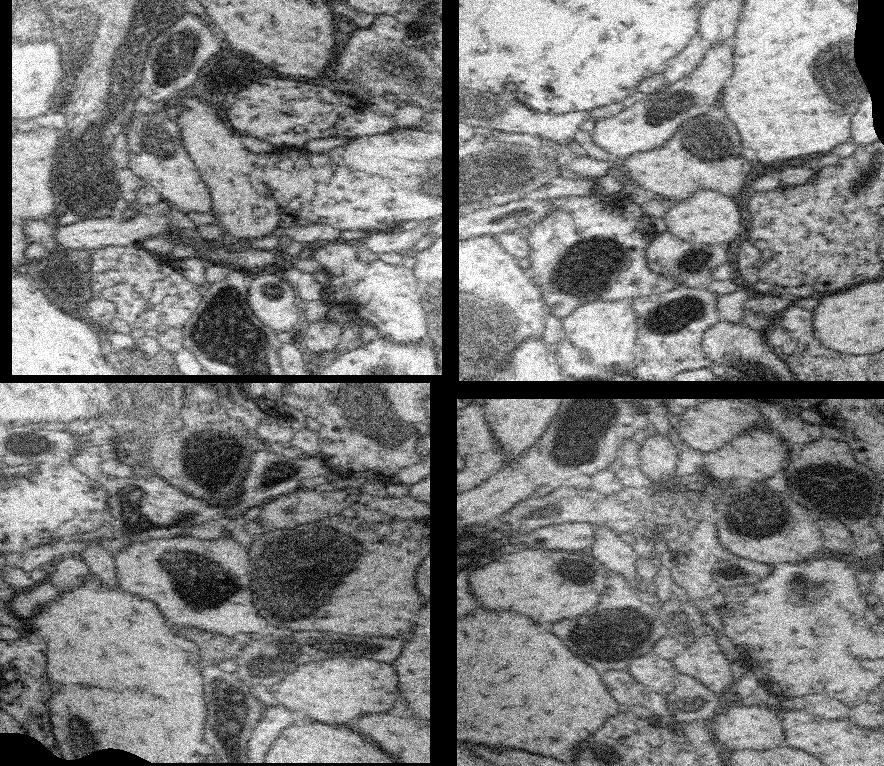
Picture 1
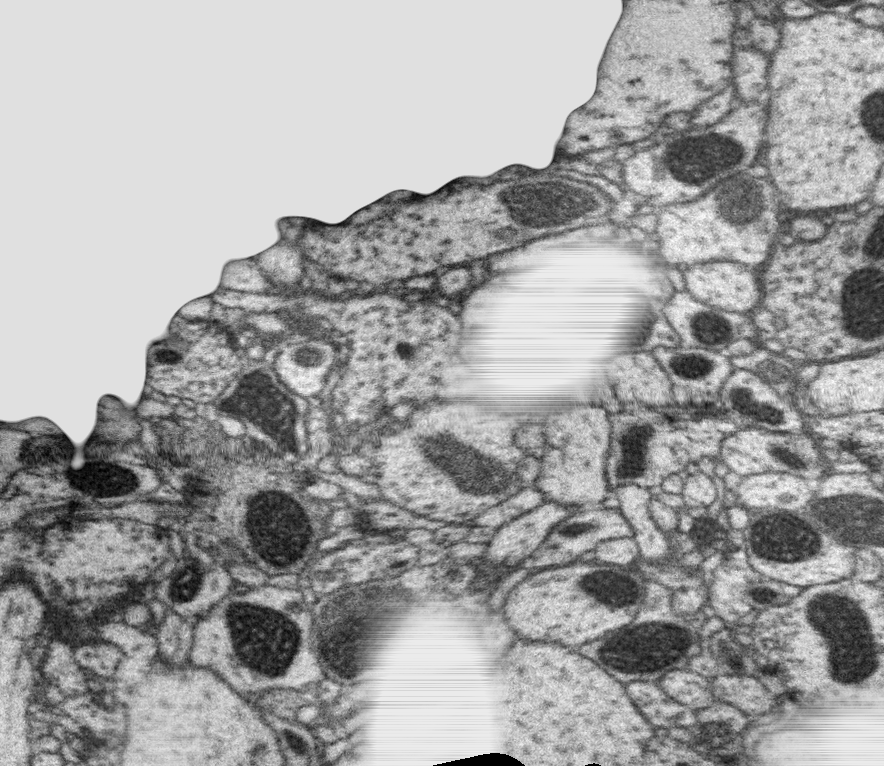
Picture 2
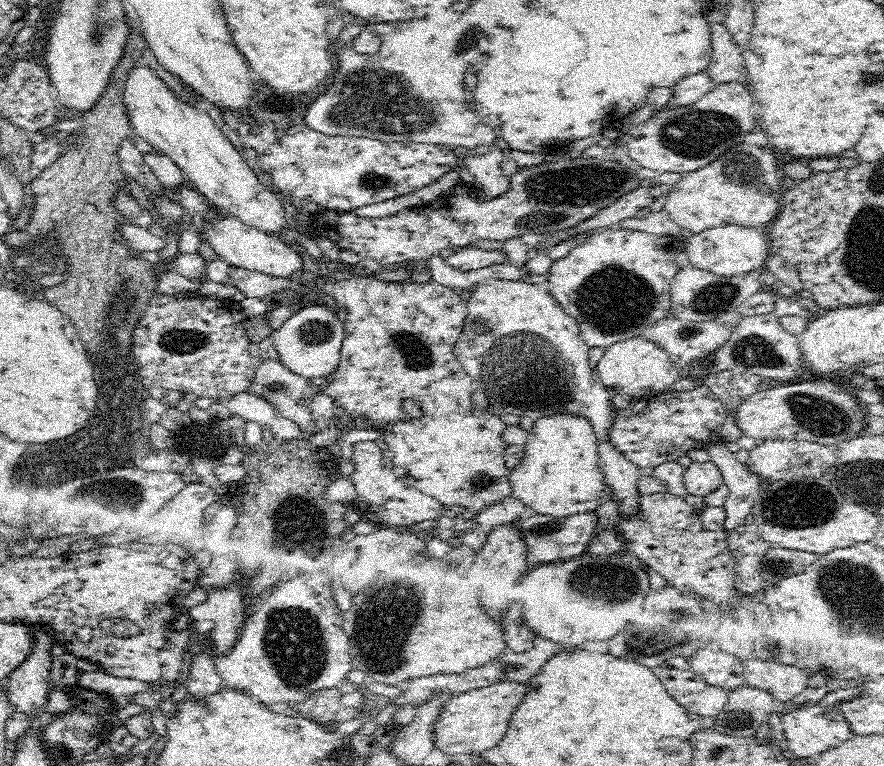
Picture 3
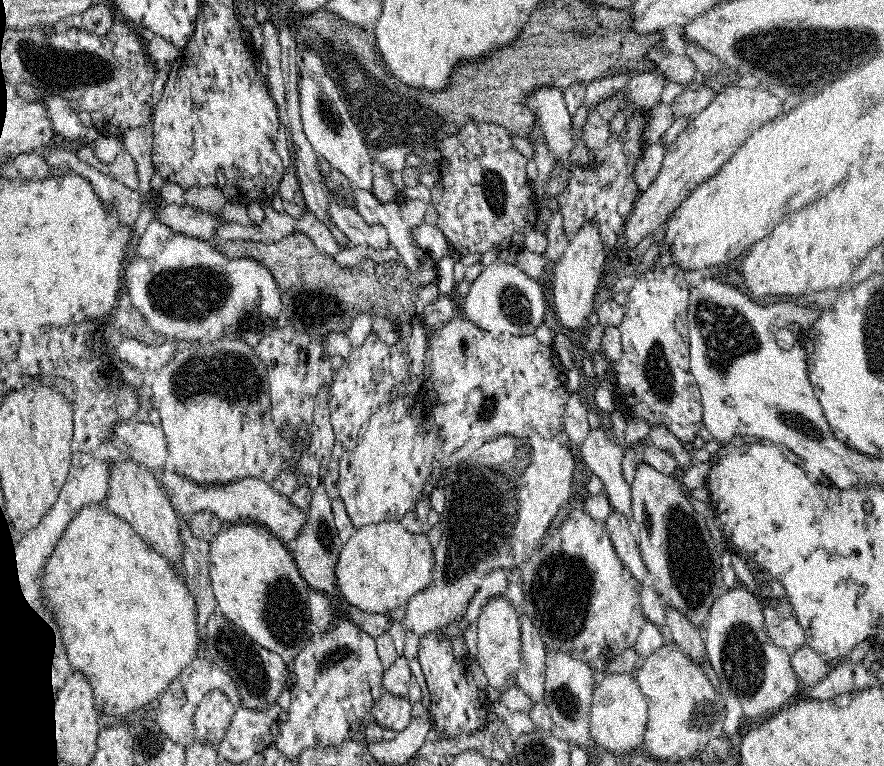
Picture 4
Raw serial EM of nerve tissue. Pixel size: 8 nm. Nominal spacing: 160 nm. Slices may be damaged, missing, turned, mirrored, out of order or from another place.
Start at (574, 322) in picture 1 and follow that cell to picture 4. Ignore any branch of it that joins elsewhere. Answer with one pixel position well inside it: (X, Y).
(498, 645)

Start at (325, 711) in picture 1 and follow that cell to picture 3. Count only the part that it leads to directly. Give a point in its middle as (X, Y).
(470, 724)

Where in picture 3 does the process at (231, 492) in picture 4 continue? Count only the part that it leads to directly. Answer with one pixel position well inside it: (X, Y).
(503, 560)

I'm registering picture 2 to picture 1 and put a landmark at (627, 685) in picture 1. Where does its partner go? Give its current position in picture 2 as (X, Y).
(665, 703)

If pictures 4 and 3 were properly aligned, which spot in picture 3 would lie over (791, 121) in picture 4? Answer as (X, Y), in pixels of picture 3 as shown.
(164, 41)

